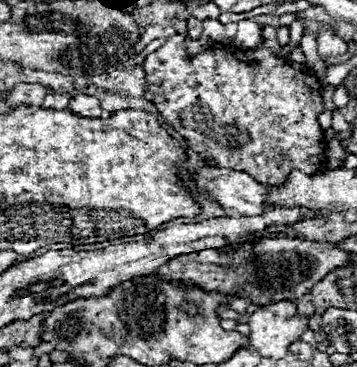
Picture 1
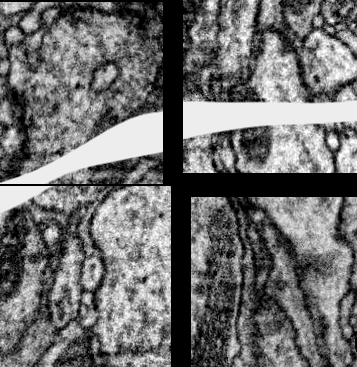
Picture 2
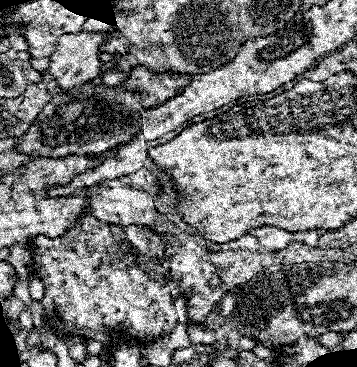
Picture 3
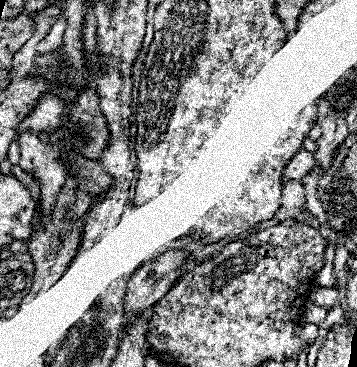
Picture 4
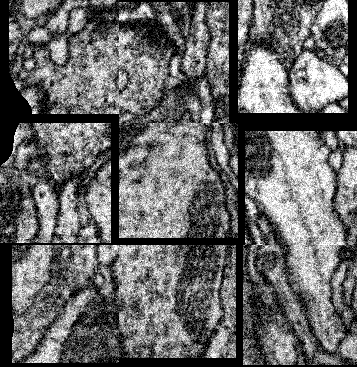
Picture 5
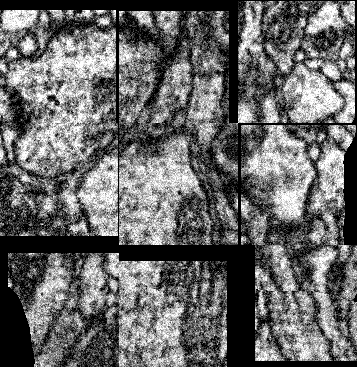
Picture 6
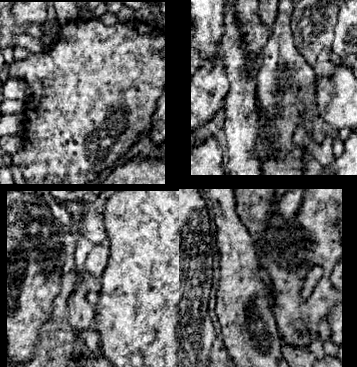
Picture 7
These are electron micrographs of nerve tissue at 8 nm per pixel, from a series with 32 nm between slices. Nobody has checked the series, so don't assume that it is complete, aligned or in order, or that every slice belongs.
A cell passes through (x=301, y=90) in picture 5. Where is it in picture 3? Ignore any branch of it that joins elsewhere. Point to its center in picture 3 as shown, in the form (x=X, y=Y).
(x=76, y=60)

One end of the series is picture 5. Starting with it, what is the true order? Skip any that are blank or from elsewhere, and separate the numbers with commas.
5, 2, 6, 4, 7, 1, 3

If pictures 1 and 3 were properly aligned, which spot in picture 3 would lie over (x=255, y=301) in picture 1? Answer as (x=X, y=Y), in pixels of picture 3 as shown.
(x=95, y=88)

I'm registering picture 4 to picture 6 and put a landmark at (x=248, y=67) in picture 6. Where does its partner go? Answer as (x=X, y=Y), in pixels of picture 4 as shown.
(x=54, y=259)

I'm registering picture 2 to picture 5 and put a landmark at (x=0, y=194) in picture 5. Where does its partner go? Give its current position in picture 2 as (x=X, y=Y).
(x=6, y=226)

